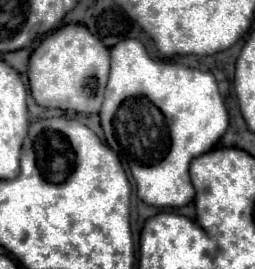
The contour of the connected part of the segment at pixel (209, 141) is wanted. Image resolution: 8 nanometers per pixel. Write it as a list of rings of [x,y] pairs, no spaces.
[[[126,37],[110,50],[110,78],[100,110],[100,124],[108,146],[128,164],[136,180],[138,198],[158,208],[182,208],[194,200],[188,166],[196,156],[210,152],[220,142],[228,128],[228,110],[212,72],[152,60],[140,40]]]

